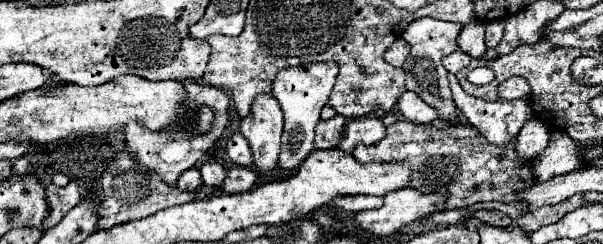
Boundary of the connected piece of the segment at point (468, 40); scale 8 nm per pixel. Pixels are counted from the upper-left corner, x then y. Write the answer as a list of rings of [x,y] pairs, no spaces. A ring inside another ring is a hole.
[[[473,21],[469,25],[463,27],[463,31],[459,33],[459,49],[465,51],[469,57],[473,59],[483,59],[483,55],[487,53],[485,47],[485,25],[481,21]]]

